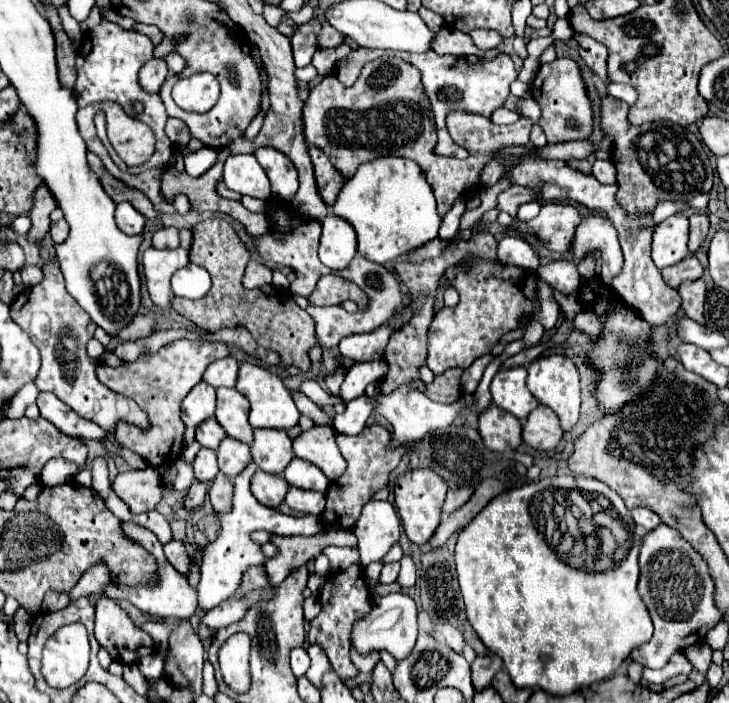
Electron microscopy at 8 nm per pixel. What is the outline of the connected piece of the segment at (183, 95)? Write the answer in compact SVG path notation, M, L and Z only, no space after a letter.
M209 72L193 74L173 86L173 98L187 112L207 112L219 98L219 82Z

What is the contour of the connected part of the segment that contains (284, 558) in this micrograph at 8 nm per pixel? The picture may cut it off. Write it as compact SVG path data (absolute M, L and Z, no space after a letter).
M321 530L311 538L303 536L273 536L271 544L277 546L277 554L265 562L265 570L273 584L281 584L289 570L317 558L323 548L327 546L341 546L341 548L355 548L357 536L347 530Z

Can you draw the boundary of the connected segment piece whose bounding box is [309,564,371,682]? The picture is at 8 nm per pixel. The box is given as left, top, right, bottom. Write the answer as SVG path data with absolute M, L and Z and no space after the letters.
M351 564L347 570L341 570L341 572L335 572L327 578L321 594L319 594L319 602L321 602L321 612L319 616L311 622L311 628L309 628L309 642L311 644L317 644L325 650L333 670L337 672L337 676L347 682L351 678L355 678L359 674L359 670L353 666L351 658L349 658L349 630L351 630L351 624L353 620L357 618L363 618L369 610L371 610L371 594L369 594L369 588L367 588L367 580L365 580L365 574L361 578L361 566L359 564Z

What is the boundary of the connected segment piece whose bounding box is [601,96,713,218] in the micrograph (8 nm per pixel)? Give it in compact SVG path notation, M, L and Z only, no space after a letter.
M611 96L601 98L601 130L613 142L613 164L617 168L617 204L631 216L651 214L663 200L689 202L713 186L713 168L701 140L687 128L673 122L647 122L631 126L627 122L629 106Z

